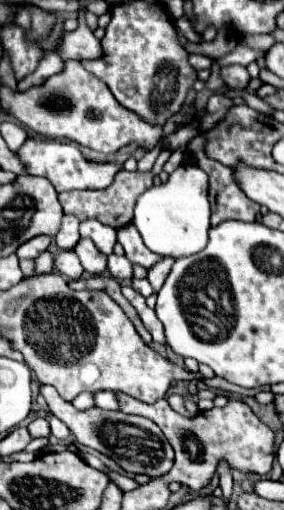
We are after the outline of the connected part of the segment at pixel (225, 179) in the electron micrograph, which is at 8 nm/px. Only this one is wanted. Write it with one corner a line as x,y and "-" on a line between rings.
197,135
189,141
185,161
195,163
209,175
209,201
211,201
211,225
217,227
223,221
237,219
237,221
255,221
259,213
259,205
243,191
239,191
233,169
221,165
219,161
207,159
205,151
205,135

